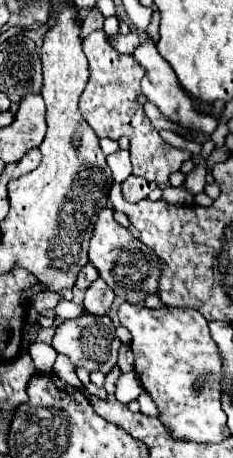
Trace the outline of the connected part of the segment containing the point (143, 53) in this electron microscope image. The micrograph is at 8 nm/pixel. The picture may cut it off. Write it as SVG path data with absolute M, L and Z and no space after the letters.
M146 38L136 50L134 50L134 58L140 62L140 66L144 68L144 78L142 78L142 94L148 98L148 102L152 102L168 122L172 122L174 126L186 130L186 132L198 132L198 134L212 134L216 128L216 118L206 116L202 112L198 112L194 108L194 102L182 92L176 74L172 70L172 66L158 54L156 50L156 42L152 38Z

